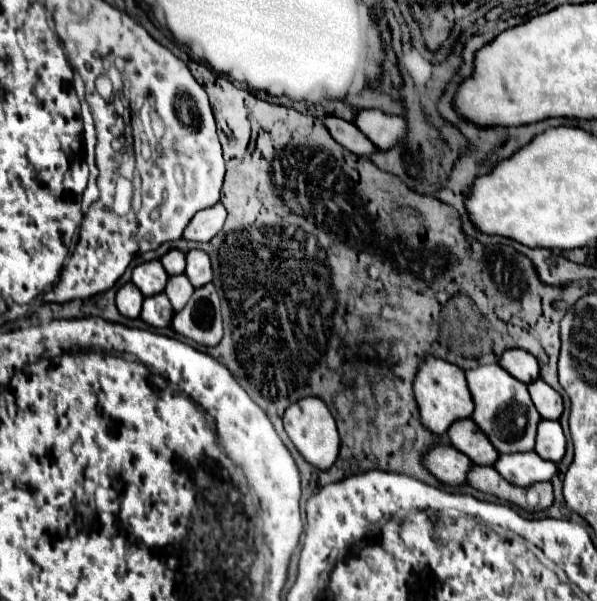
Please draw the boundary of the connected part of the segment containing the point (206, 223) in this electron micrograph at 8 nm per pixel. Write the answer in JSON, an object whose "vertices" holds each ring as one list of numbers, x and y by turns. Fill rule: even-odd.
{"vertices":[[216,203,208,209,198,211,192,221,188,223,188,227,184,229,184,239,192,239,192,241,210,241,222,227,226,221,226,209,222,203]]}

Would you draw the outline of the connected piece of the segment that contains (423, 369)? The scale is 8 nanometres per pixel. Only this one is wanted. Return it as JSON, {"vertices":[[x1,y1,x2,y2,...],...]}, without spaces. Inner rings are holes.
{"vertices":[[426,357,418,369,418,375,414,381,414,393,418,399,418,409,420,409,424,427,432,429,434,433,444,435,454,421,470,417,474,413,474,399,470,395,466,375,458,365,452,365,448,361]]}

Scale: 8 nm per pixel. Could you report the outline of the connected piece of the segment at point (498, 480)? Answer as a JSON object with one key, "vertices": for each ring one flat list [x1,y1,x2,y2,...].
{"vertices":[[474,465,472,471,468,473,468,485,472,485,478,491,490,493,498,499,510,501,522,509,532,509,526,503,526,489,524,487,516,487,512,483,508,483,494,467,478,467]]}

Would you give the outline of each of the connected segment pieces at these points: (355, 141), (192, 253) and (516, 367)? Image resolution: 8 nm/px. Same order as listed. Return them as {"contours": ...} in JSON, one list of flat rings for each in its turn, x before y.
{"contours":[[[328,117,326,123,328,123,328,129,330,129,332,137,336,137,336,141,340,141,340,145,344,145,348,151,352,151,356,155,364,155,364,157,370,157,370,155,374,155,374,153,380,151,350,121,344,121,344,119,338,119,338,117]],[[190,249,186,253,186,271,188,279,192,281,194,287,206,285,212,281,212,265,210,265,210,257,208,253,204,253,202,249]],[[524,349,504,351,504,355,500,359,500,365,504,365,504,369,508,369,508,373,512,373,512,377,524,381,526,385,540,377,538,359,532,353,524,351]]]}

